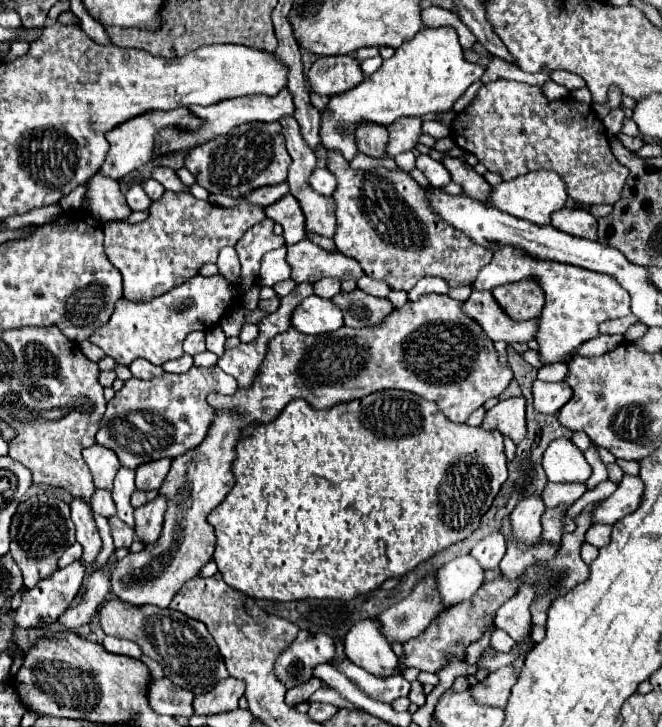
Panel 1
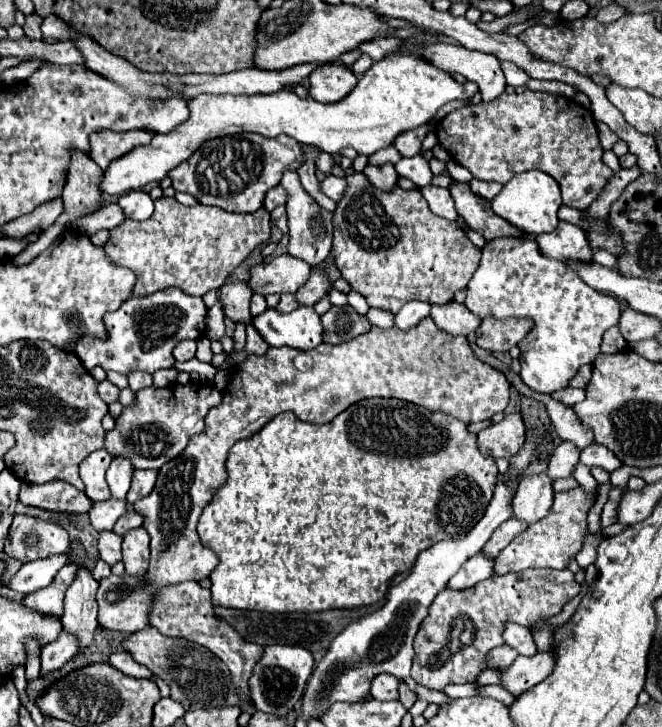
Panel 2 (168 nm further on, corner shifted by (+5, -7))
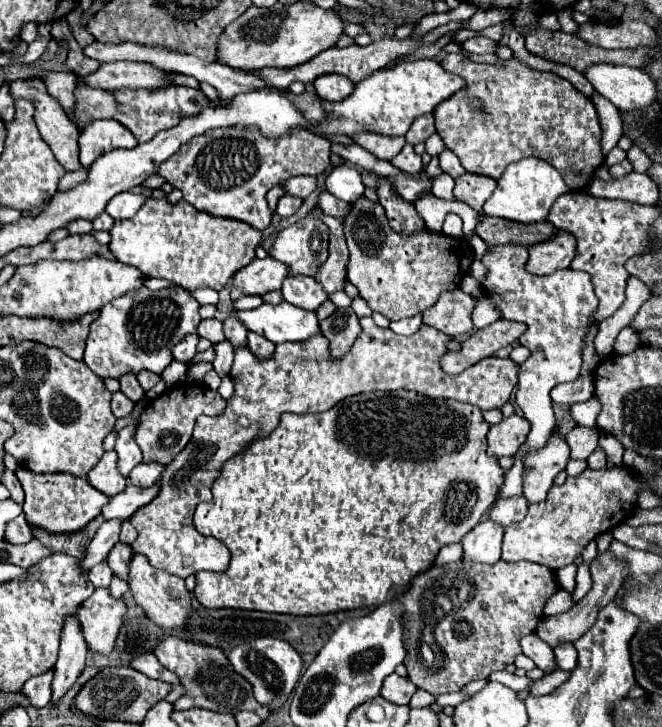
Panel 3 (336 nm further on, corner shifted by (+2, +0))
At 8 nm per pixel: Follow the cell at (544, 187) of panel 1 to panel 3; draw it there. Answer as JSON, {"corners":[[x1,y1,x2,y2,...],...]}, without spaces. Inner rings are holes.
{"corners":[[522,158,520,162,514,162,506,168,506,172,498,178,498,186,494,194,486,200,484,204,484,214,488,216,498,216,498,218,508,218,516,222,544,222,550,214,552,204,556,202,558,196,566,194,568,188,560,176,560,172,550,166,548,162,540,158]]}

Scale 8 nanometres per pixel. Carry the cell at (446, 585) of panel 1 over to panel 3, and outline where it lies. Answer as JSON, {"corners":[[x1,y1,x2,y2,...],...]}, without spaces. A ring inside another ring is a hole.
{"corners":[[482,520,472,532,462,538,464,562,480,562,480,564,496,564,502,552,502,534,492,520]]}

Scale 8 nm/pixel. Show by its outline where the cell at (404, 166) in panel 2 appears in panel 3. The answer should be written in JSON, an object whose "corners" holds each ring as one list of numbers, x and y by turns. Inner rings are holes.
{"corners":[[406,144,390,162,392,162,396,168,408,172,408,174,418,174,418,172,422,172,422,168,424,168,422,158,414,152,414,148,412,148,410,144]]}

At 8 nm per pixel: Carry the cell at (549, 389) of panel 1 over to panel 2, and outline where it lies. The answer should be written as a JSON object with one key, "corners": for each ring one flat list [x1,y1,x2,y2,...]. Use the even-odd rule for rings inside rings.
{"corners":[[567,387,567,389,551,393,551,397,557,399,557,401,561,401,567,407,573,407,575,403,579,403,579,401,585,399,585,391,583,389,575,389,575,387]]}

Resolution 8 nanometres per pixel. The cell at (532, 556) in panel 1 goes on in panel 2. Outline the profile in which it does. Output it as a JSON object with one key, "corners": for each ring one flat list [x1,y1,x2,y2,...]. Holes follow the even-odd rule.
{"corners":[[519,413,507,415,501,423,495,423,479,433,479,449,487,457,511,459,525,443,525,425]]}

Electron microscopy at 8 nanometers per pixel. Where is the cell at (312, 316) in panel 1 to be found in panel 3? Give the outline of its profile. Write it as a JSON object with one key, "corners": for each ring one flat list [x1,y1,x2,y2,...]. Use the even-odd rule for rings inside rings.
{"corners":[[288,302,278,306,262,304,254,310,242,310,238,312,238,318,248,330,268,338,274,344,304,342,320,332,316,312,292,306]]}

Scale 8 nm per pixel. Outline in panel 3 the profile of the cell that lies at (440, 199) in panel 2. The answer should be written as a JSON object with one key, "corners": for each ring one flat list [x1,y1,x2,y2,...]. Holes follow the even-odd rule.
{"corners":[[448,214,442,230,444,230,446,234,450,234,450,236,458,236,458,234,462,234,462,218,460,218,458,214]]}

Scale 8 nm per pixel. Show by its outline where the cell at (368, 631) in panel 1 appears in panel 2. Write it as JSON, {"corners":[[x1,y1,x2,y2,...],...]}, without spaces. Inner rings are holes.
{"corners":[[377,675,371,685,371,697,381,699,381,701,399,699,397,687,399,687,399,679,395,679,391,675]]}

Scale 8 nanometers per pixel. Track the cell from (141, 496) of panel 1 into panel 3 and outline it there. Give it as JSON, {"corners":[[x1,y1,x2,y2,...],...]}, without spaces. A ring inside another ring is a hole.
{"corners":[[124,520,124,522,122,522,122,530,120,530,120,540,122,540,124,544,132,544,132,542,136,540,136,536,138,536,138,532,136,532,136,528,132,526,132,522,130,522,130,520]]}

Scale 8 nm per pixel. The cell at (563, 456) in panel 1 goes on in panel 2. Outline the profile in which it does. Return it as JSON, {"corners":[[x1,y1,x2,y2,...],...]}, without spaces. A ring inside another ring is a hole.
{"corners":[[563,441,551,455,549,459,549,467,547,467,547,473,551,479,565,479,565,477,571,477,573,473,573,467,577,465,579,461,579,455,581,455,581,449,577,449,573,443,569,441]]}

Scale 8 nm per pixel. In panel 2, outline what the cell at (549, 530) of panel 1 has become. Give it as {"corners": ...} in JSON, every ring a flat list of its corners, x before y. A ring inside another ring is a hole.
{"corners":[[575,487,571,491,555,493,553,507,539,521,529,525,521,535,517,535,495,559,495,575,505,575,513,571,523,571,529,567,549,567,549,569,567,569,569,561,579,553,583,541,589,533,587,529,587,513,597,501,599,493,587,493,583,487]]}

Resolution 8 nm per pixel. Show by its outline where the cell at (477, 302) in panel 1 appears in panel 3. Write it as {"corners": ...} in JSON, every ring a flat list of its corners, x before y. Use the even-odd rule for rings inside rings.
{"corners":[[460,288,444,292,434,306,424,310,424,324,448,334,458,336,470,332,472,326,472,310,474,298,464,294]]}

